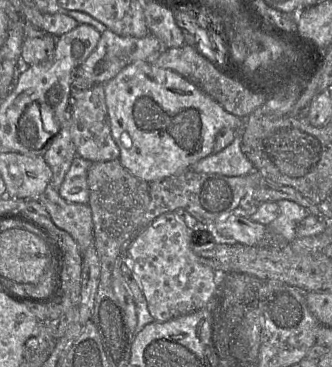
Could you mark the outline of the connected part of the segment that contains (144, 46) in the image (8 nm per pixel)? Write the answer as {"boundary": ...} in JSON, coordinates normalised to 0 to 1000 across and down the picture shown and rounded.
{"boundary":[[[322,79],[241,183],[286,229],[316,229],[373,183],[410,166],[461,172],[500,136],[497,120],[458,93],[431,104],[370,101]]]}

